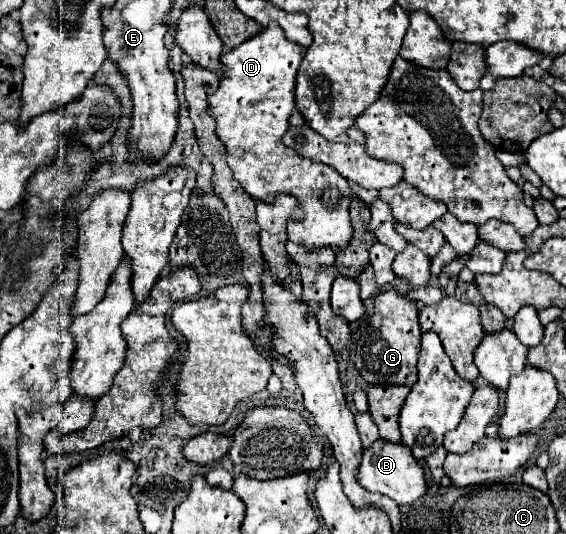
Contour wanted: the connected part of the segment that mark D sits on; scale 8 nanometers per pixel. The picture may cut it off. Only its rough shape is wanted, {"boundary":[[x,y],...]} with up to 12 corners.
{"boundary":[[269,24],[221,56],[209,114],[247,194],[291,242],[345,248],[351,188],[283,144],[303,48]]}

